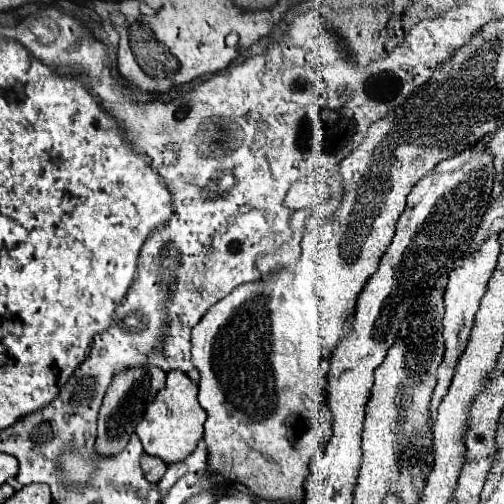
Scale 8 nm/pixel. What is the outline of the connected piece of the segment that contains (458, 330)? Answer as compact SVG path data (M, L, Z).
M489 237L489 241L485 241L485 245L467 255L467 259L463 261L463 265L459 269L455 269L449 275L449 283L445 287L445 317L443 317L443 339L445 339L445 363L449 367L455 369L459 357L463 355L467 341L471 337L471 329L475 325L475 315L479 311L479 303L487 291L487 283L495 271L495 263L497 263L497 255L501 249L501 241L499 237Z

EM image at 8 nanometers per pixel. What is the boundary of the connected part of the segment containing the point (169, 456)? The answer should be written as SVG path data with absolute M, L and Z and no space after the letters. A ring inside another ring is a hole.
M171 371L167 375L167 385L163 393L159 393L159 397L155 397L155 401L147 407L147 413L143 415L143 421L135 431L147 455L161 457L165 465L171 465L187 459L195 451L197 443L203 437L205 419L207 415L197 401L197 387L191 383L191 379L185 373Z

